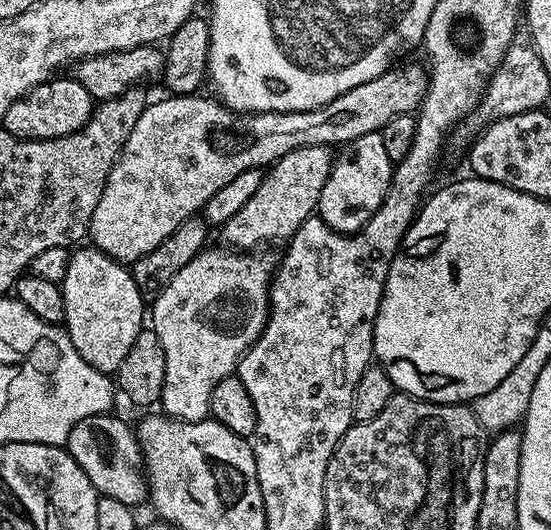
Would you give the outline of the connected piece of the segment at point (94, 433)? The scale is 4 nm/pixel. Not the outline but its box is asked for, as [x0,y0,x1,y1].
[66,413,149,509]

